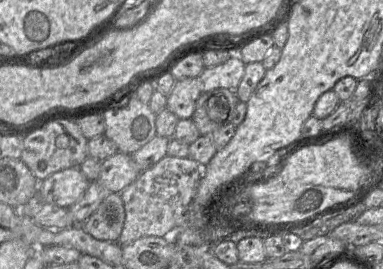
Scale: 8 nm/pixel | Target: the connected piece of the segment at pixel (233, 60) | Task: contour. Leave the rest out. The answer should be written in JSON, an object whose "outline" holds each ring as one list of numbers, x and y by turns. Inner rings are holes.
{"outline":[[232,54,228,60,213,67,206,67,199,75,202,84,202,92,217,88,235,90,245,72,246,64,236,54]]}

